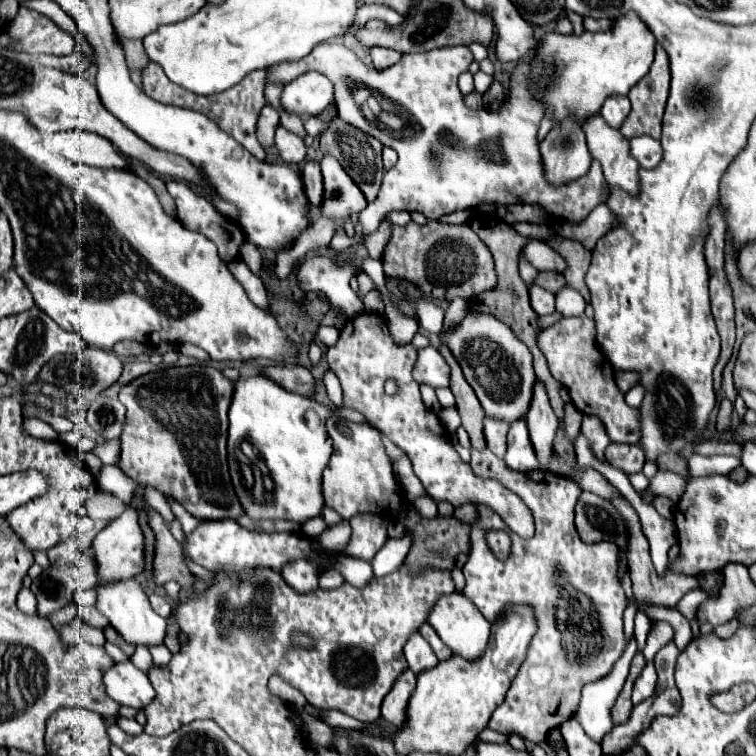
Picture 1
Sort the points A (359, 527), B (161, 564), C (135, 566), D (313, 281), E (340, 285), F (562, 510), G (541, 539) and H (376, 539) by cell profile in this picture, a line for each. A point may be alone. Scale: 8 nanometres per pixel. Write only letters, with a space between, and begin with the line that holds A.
A H
B
C
D E
F G

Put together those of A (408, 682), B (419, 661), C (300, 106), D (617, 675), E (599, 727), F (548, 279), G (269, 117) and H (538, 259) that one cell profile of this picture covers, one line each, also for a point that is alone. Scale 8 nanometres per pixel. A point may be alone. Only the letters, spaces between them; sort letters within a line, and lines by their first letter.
A
B
C
D E
F
G
H

